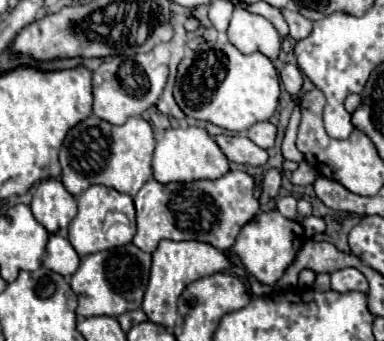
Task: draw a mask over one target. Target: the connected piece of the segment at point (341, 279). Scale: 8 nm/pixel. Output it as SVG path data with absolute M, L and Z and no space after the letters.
M344 268L332 274L334 292L368 292L368 280L356 268Z

